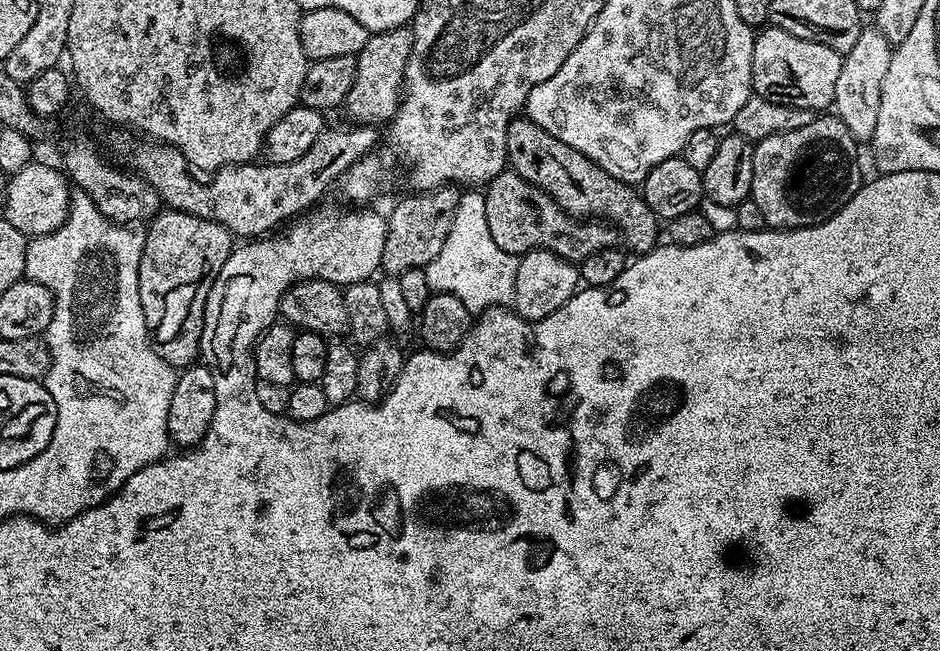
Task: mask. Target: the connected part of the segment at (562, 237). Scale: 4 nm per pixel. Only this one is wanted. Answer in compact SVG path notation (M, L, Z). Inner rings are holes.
M511 170L499 172L494 179L488 181L483 194L490 235L507 252L523 254L532 248L545 248L562 258L579 262L590 258L590 254L598 250L617 247L618 232L613 225L566 214L562 206L550 198L550 194L526 182L526 178Z

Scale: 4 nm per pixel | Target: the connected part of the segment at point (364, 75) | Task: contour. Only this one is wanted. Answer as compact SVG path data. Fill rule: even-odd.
M405 26L389 32L369 35L366 46L362 46L362 50L355 57L356 77L342 105L343 111L348 111L349 121L373 126L380 126L380 123L383 125L391 121L400 106L404 90L406 62L411 53L411 27Z

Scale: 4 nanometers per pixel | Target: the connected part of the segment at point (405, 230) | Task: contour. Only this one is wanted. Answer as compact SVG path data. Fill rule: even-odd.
M445 186L411 195L398 201L392 213L386 216L388 229L380 267L387 275L397 278L406 270L424 269L434 262L434 258L438 258L438 250L442 250L442 245L446 243L446 234L450 234L450 226L454 226L454 210L462 192L459 187Z

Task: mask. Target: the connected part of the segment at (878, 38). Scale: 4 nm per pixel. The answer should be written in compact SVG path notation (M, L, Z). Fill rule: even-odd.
M875 26L865 27L858 34L858 42L850 51L843 53L838 70L838 82L834 82L834 114L857 138L871 137L878 126L878 106L882 102L882 82L886 82L886 70L890 70L893 41L886 39L884 33Z

